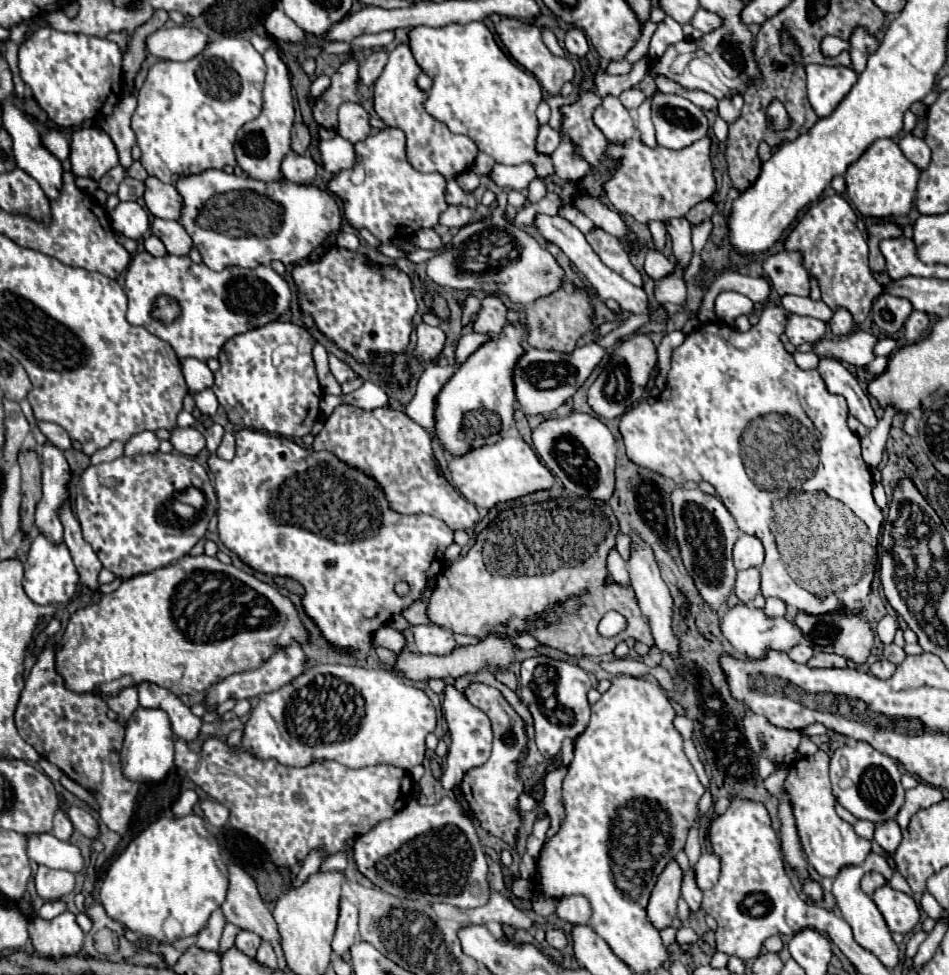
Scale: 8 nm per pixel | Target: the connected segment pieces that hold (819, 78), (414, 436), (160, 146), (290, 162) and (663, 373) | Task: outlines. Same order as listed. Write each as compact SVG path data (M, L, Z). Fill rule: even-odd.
M807 64L809 102L819 118L829 116L857 82L857 72L847 66Z
M339 404L315 436L313 450L329 450L349 466L373 476L385 490L389 506L401 514L431 514L453 530L473 528L479 520L475 504L465 500L439 470L431 434L401 410L387 406L363 410L351 404Z
M217 36L217 38L209 38L209 44L205 46L205 50L201 54L197 54L193 60L187 60L187 62L171 62L171 60L159 60L157 64L153 64L149 68L149 74L137 94L137 110L131 118L131 128L135 132L135 138L137 138L137 146L141 148L141 164L143 168L147 170L149 176L155 176L159 178L161 182L167 182L167 184L175 184L177 180L185 178L185 176L191 176L191 174L199 174L199 172L205 172L205 170L211 170L211 168L217 168L217 170L223 170L225 166L237 166L237 160L233 156L233 144L235 144L235 138L237 138L237 130L249 122L249 120L255 120L261 112L261 90L263 90L263 80L265 80L265 62L261 58L261 54L251 46L249 40L243 40L243 38L233 38L233 36Z
M289 152L285 156L285 160L281 162L281 172L291 182L307 184L313 180L313 176L317 172L317 164L313 162L311 156L299 156L295 152Z
M673 330L673 332L667 332L657 348L657 354L659 354L659 374L655 378L655 388L663 390L665 388L665 382L667 382L667 372L671 368L671 352L681 346L685 340L685 334L683 330Z

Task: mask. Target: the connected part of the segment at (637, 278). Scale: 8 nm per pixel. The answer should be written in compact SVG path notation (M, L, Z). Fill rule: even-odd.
M593 228L591 232L585 234L585 238L589 240L591 248L595 250L595 254L601 258L603 264L607 264L611 270L615 270L621 276L633 276L633 284L635 286L643 286L643 278L641 274L633 268L633 264L629 262L629 254L623 248L623 242L611 234L607 234L601 228Z

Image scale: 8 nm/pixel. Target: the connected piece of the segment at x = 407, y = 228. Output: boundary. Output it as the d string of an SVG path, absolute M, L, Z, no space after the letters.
M397 128L379 130L377 134L371 134L365 140L357 142L355 144L355 154L357 154L361 166L363 166L365 180L361 184L353 184L351 182L351 172L339 172L329 182L329 190L343 200L343 210L345 210L345 216L351 222L351 226L353 228L367 228L379 240L377 252L381 252L389 258L401 258L401 252L395 246L391 246L391 240L395 236L413 236L421 228L435 228L439 224L439 216L447 208L445 178L437 172L421 174L421 172L417 172L409 166L409 162L405 158L405 134Z

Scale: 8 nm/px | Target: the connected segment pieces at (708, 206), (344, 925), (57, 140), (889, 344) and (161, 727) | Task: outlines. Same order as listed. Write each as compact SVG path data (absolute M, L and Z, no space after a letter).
M705 200L705 202L701 202L701 204L697 204L689 214L687 214L687 220L691 222L691 224L695 224L695 222L701 222L701 220L705 220L705 218L711 218L711 214L713 214L713 210L715 210L715 204L713 204L713 200Z
M341 898L337 932L333 936L333 952L339 956L347 952L349 946L355 942L355 934L357 934L357 906L351 904L347 898Z
M45 128L41 132L41 144L47 152L53 152L59 162L69 160L69 136L59 128Z
M881 338L875 346L875 354L877 356L889 356L893 350L897 348L897 340L895 338Z
M137 708L127 720L125 744L121 750L121 766L127 778L131 780L163 780L173 768L175 758L175 736L169 724L169 716L161 708Z

